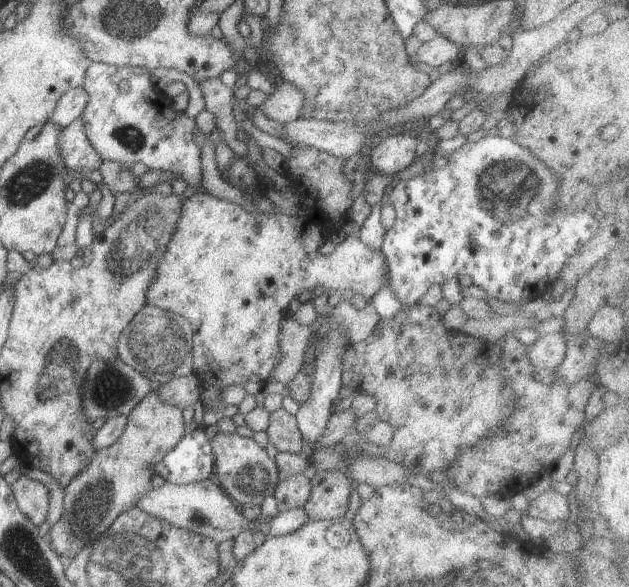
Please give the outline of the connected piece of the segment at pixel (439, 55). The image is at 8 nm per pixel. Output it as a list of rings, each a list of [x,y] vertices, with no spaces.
[[[437,35],[434,39],[422,42],[415,53],[421,63],[437,69],[445,63],[460,62],[461,46],[451,42],[444,36]]]

